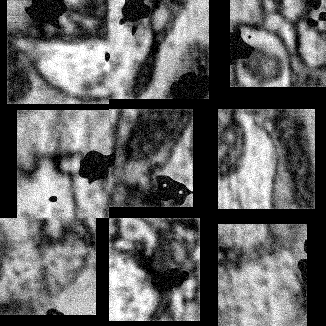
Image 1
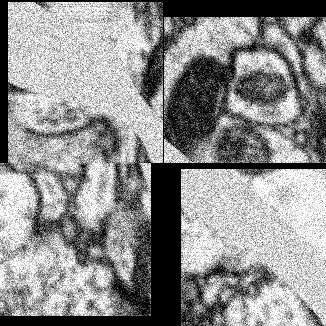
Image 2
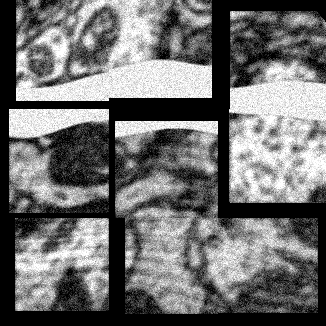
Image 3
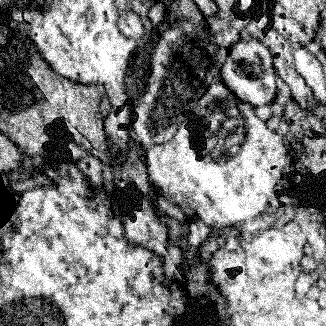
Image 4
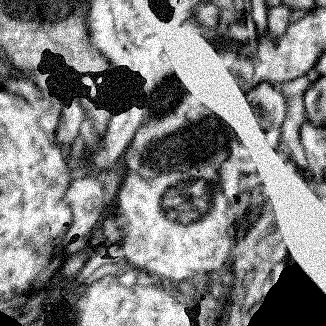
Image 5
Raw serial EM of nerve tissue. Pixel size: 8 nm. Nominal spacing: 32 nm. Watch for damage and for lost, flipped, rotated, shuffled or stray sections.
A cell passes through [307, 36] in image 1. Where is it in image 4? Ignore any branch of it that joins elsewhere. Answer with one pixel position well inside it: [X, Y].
[307, 65]

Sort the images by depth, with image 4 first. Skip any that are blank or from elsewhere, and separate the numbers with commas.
4, 5, 3, 2, 1

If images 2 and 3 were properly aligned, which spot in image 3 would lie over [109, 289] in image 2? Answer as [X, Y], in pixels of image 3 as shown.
[237, 119]

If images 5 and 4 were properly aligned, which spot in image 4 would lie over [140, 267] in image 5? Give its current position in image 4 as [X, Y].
[232, 227]

